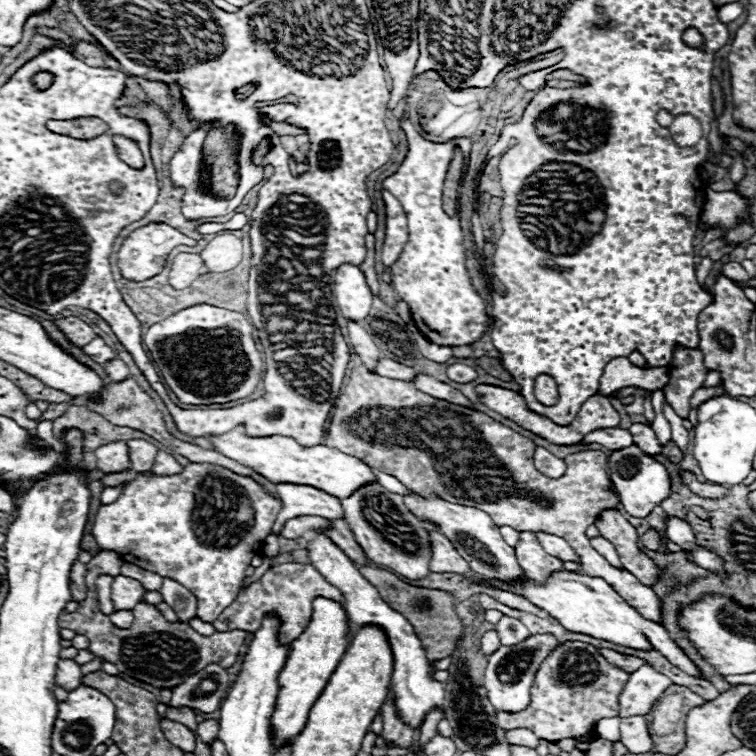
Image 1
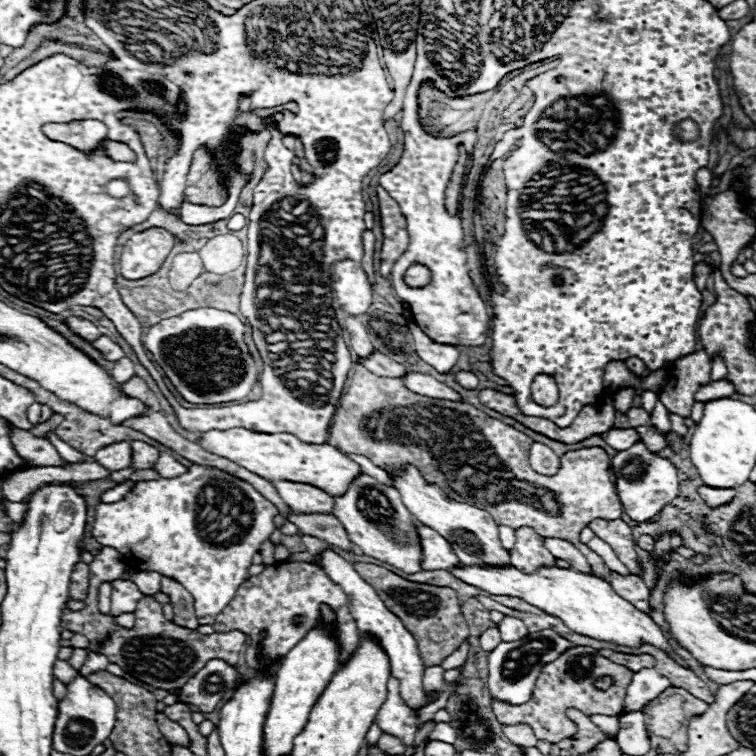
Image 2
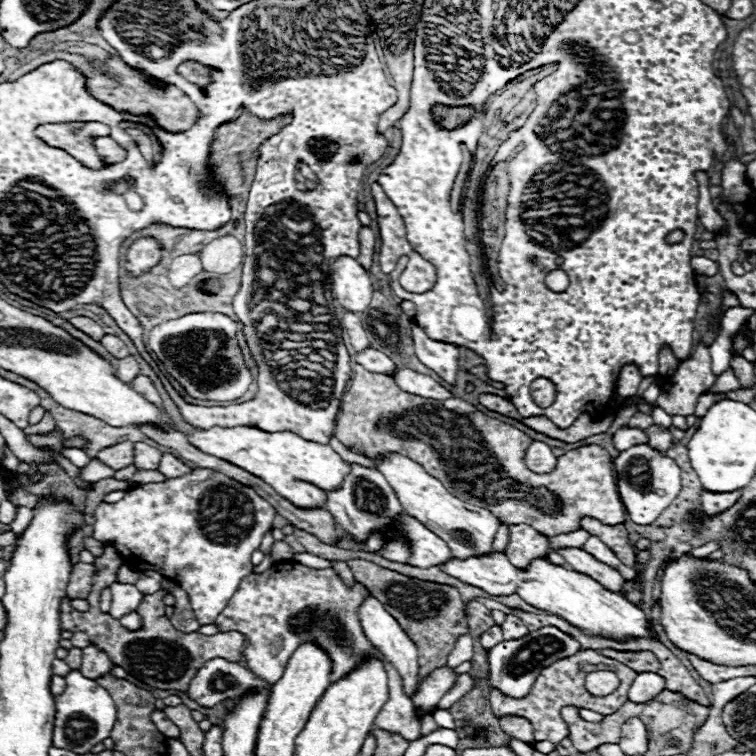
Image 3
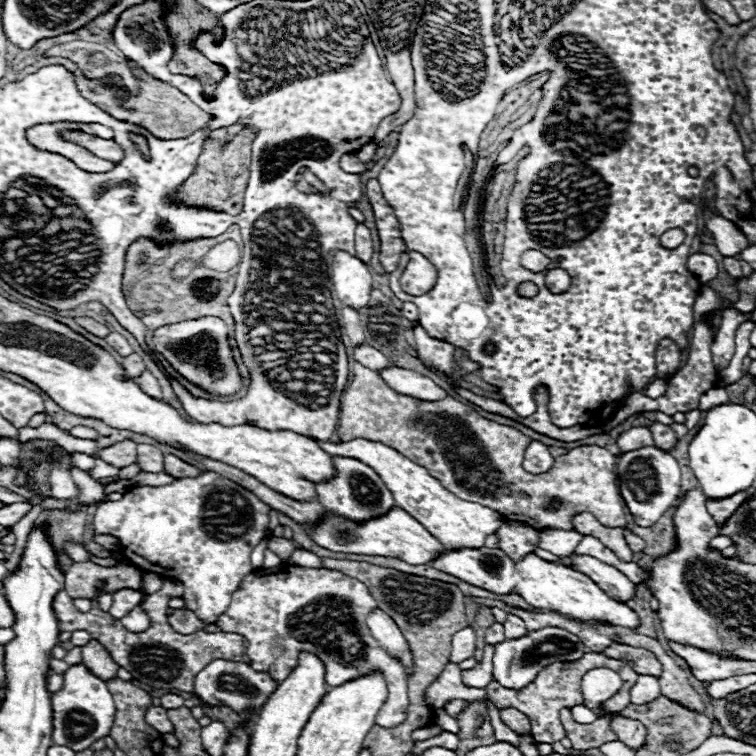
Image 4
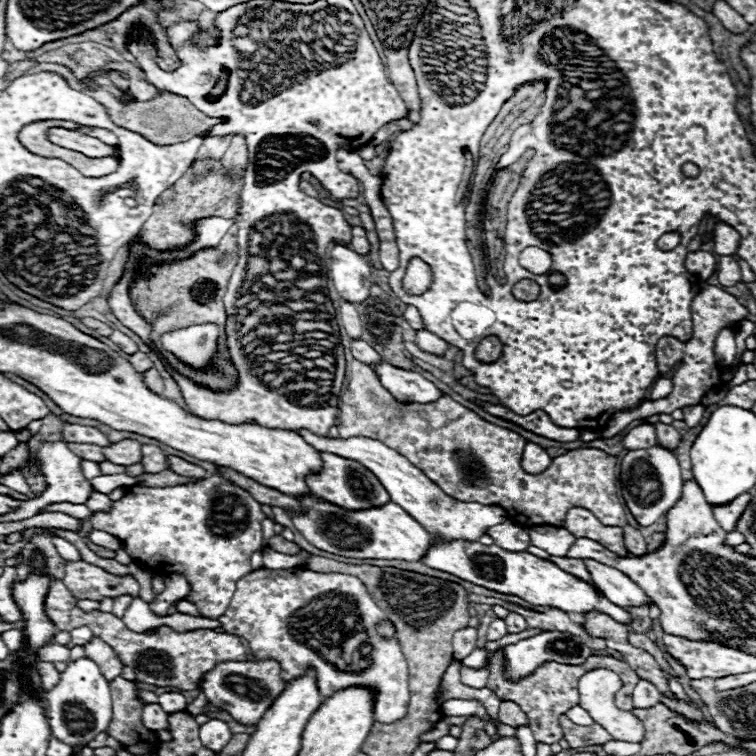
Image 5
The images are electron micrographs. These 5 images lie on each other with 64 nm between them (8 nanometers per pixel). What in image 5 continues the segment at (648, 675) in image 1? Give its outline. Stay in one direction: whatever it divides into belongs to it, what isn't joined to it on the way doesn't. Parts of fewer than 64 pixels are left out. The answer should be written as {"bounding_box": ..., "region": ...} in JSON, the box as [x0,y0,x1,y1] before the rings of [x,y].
{"bounding_box":[632,680,662,708],"region":[[[640,680],[632,692],[632,702],[634,702],[634,708],[650,708],[654,704],[658,704],[662,698],[660,690],[648,682],[648,680]]]}

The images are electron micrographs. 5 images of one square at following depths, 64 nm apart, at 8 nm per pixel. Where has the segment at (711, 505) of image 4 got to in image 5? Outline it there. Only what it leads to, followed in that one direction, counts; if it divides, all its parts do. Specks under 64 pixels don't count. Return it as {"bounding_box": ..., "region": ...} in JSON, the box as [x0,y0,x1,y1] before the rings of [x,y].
{"bounding_box":[712,494,750,532],"region":[[[740,494],[740,498],[734,498],[732,502],[724,504],[724,506],[712,506],[712,512],[716,516],[716,522],[720,522],[720,526],[730,532],[736,524],[736,520],[740,518],[740,514],[744,512],[744,508],[748,506],[750,502],[750,494]]]}

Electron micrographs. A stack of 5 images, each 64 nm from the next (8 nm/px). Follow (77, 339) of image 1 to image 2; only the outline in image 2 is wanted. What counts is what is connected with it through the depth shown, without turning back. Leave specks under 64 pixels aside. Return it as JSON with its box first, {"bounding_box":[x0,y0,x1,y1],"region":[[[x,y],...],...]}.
{"bounding_box":[64,316,100,342],"region":[[[72,316],[72,318],[66,318],[64,324],[66,324],[76,336],[84,338],[86,342],[94,342],[94,340],[100,336],[98,328],[96,328],[92,322],[84,320],[84,318],[76,318],[76,316]]]}

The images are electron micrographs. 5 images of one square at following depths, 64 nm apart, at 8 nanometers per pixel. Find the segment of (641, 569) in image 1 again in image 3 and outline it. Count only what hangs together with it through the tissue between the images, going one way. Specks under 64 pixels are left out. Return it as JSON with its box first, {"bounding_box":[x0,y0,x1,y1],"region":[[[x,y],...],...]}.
{"bounding_box":[580,518,634,566],"region":[[[584,518],[580,522],[580,528],[600,538],[626,566],[634,566],[634,546],[630,544],[624,524],[608,526],[596,518]]]}

